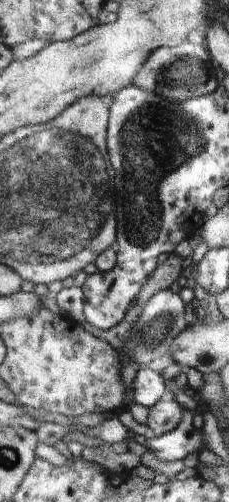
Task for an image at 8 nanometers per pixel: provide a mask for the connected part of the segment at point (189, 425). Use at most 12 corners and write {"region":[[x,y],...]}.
{"region":[[184,410],[174,430],[147,439],[148,451],[163,461],[201,453],[204,431]]}

